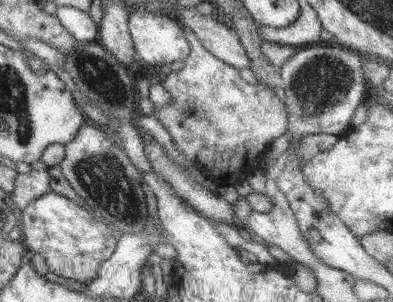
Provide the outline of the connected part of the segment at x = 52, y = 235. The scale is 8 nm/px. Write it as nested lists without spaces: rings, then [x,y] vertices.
[[[49,191],[39,198],[31,200],[27,207],[22,210],[22,217],[19,224],[20,230],[23,231],[22,243],[33,253],[43,255],[48,266],[48,271],[53,272],[63,279],[74,279],[74,281],[91,281],[98,275],[99,266],[103,261],[113,255],[116,248],[116,239],[112,231],[96,216],[85,210],[83,206],[76,204],[67,197]]]

